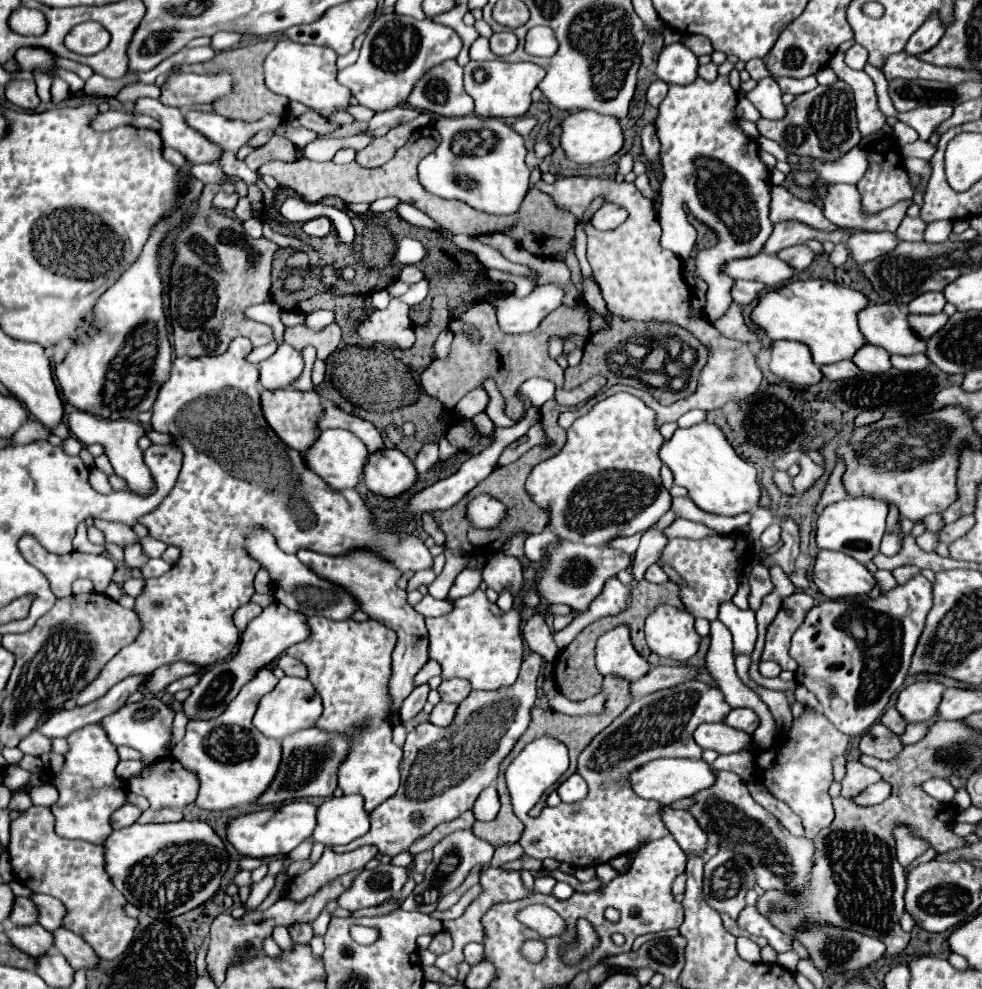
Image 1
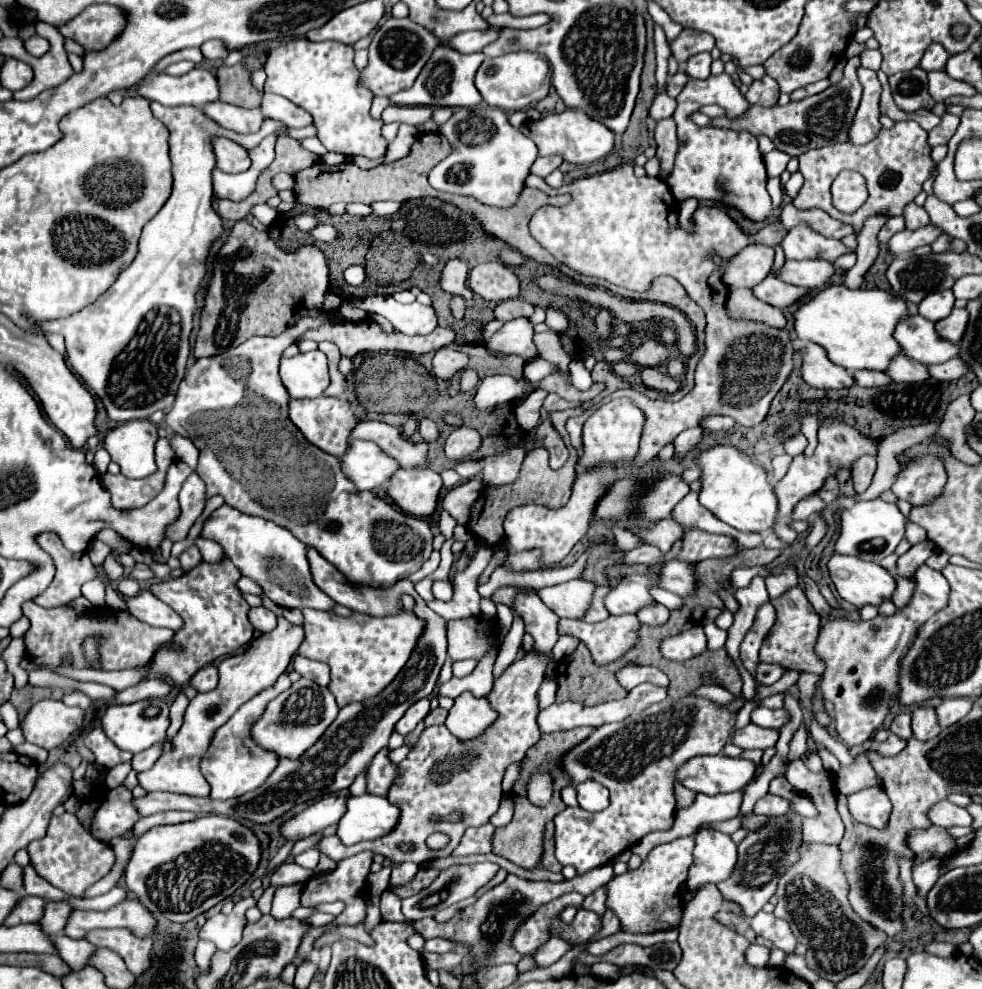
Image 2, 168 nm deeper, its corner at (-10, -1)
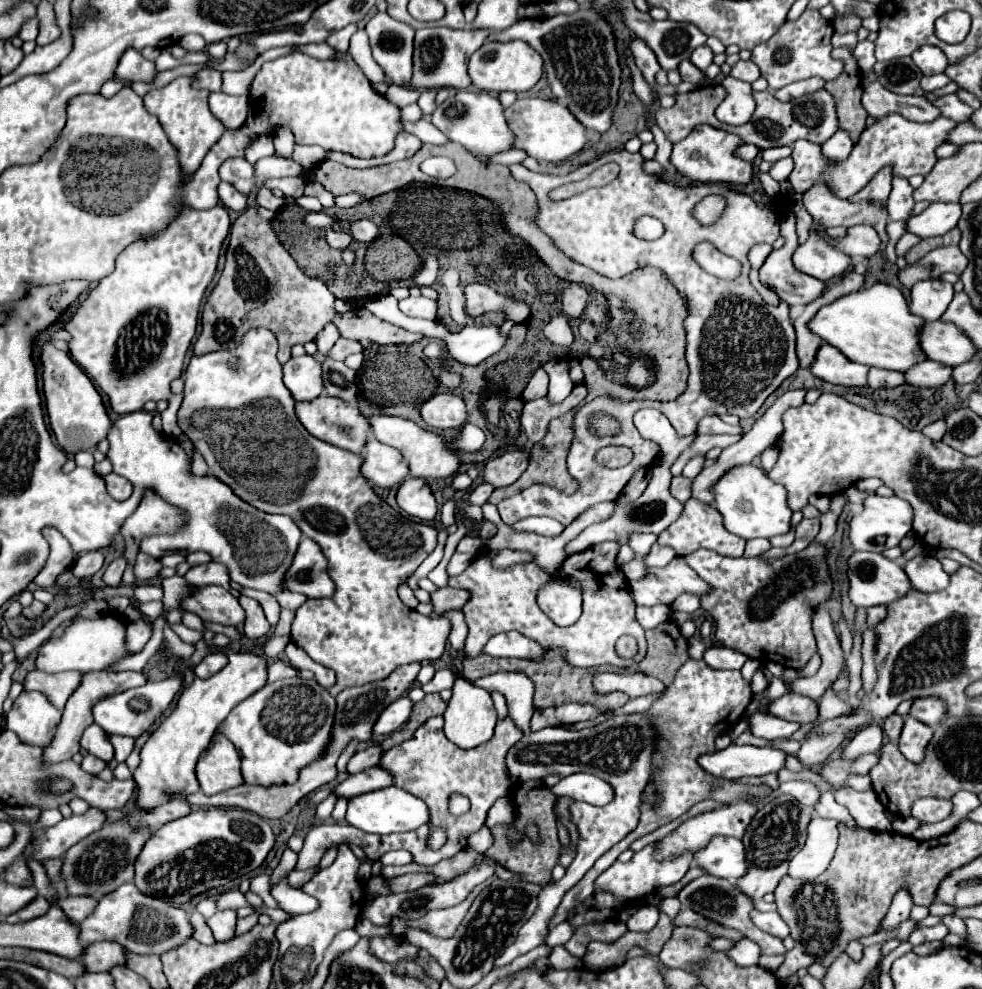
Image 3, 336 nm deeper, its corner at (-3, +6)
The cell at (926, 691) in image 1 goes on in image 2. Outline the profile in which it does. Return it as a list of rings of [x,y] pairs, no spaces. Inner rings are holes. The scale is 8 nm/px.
[[[926,705],[914,707],[914,711],[912,711],[912,731],[914,731],[914,737],[920,739],[920,741],[928,741],[942,731],[942,727],[938,727],[938,719],[934,715],[932,705],[930,707],[926,707]]]

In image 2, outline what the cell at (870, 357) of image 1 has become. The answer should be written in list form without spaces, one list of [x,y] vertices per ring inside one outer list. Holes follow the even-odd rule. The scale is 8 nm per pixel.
[[[896,355],[890,361],[890,367],[886,369],[886,373],[890,373],[890,377],[898,383],[898,381],[906,381],[906,383],[918,383],[928,379],[928,369],[926,365],[908,359],[906,355]]]

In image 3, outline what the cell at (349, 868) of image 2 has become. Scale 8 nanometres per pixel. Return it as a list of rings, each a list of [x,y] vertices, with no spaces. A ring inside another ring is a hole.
[[[341,844],[337,858],[331,866],[321,868],[301,890],[315,896],[319,900],[319,908],[315,912],[309,914],[299,914],[299,916],[291,916],[289,920],[281,922],[275,930],[275,936],[279,940],[279,954],[285,954],[291,946],[299,946],[299,948],[311,948],[313,950],[313,964],[319,964],[323,960],[325,948],[331,944],[331,940],[335,938],[337,932],[353,928],[359,920],[363,902],[365,902],[365,894],[363,894],[363,886],[357,880],[357,868],[359,868],[359,860],[355,858],[355,854],[349,850],[349,846]]]

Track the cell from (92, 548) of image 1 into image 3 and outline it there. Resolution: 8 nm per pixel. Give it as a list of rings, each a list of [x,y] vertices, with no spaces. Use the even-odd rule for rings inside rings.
[[[139,552],[133,571],[137,578],[145,581],[158,577],[162,568],[163,565],[159,559],[155,559],[143,552]]]

